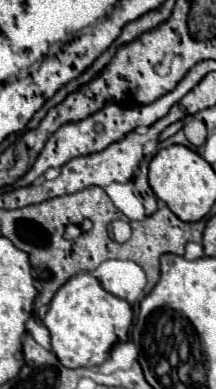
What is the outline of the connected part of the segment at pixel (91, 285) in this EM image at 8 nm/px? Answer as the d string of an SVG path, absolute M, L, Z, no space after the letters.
M89 273L71 277L51 299L49 311L43 319L45 327L51 333L53 353L69 369L101 365L109 357L113 345L127 341L131 321L133 311L129 303L107 293L101 283Z

